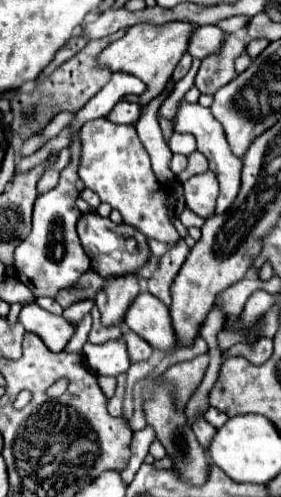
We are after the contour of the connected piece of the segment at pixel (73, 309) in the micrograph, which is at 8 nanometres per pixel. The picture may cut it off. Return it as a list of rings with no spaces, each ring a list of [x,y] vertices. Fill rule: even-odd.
[[[79,301],[79,303],[73,303],[71,307],[67,307],[67,309],[63,311],[63,317],[65,317],[65,319],[71,319],[73,325],[79,325],[81,319],[91,311],[93,305],[95,305],[93,301]]]

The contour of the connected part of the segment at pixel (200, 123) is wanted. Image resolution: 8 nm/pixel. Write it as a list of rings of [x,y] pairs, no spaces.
[[[181,101],[179,107],[177,107],[177,113],[173,117],[175,121],[175,131],[177,133],[191,133],[195,139],[197,139],[197,149],[207,157],[209,161],[209,169],[215,171],[217,179],[219,179],[219,185],[221,185],[221,195],[217,199],[217,209],[215,213],[223,213],[231,203],[233,199],[237,197],[237,191],[239,191],[239,183],[241,183],[241,159],[235,157],[225,141],[225,133],[223,133],[223,127],[221,123],[217,123],[217,119],[211,115],[211,111],[199,103],[189,103],[189,101]]]

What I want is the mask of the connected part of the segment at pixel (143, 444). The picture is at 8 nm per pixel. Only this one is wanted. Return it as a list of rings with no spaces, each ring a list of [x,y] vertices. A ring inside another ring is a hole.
[[[143,429],[143,431],[137,431],[137,433],[133,435],[133,443],[131,443],[133,455],[131,455],[129,465],[127,465],[125,471],[123,471],[125,481],[131,481],[131,479],[133,479],[133,475],[137,473],[137,469],[141,467],[141,463],[145,461],[147,453],[149,453],[149,445],[151,445],[155,439],[157,439],[157,437],[155,437],[155,429]]]

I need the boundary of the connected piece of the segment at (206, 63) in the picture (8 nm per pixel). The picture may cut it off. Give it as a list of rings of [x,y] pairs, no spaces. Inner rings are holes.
[[[233,33],[225,35],[225,43],[221,45],[221,51],[217,51],[217,55],[209,55],[201,59],[201,67],[195,77],[195,87],[201,93],[213,95],[217,89],[229,83],[235,77],[235,59],[241,53],[245,53],[245,49],[247,43],[243,39],[239,39]]]

